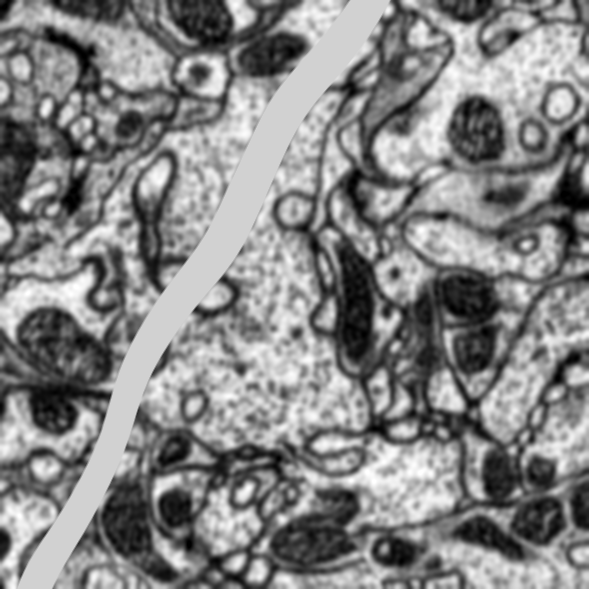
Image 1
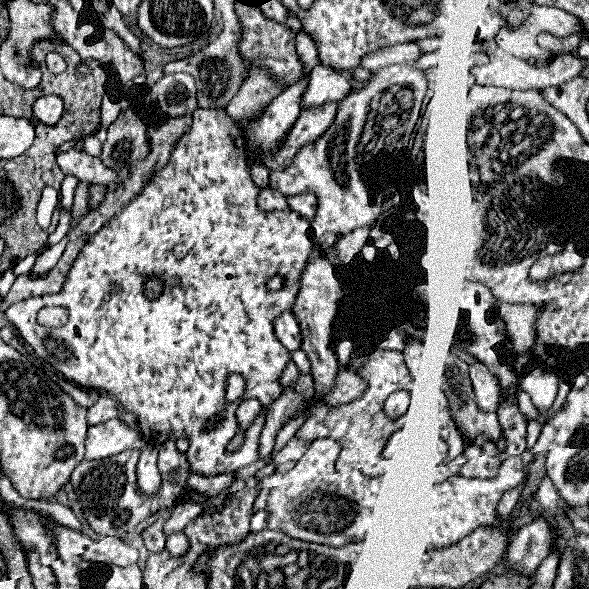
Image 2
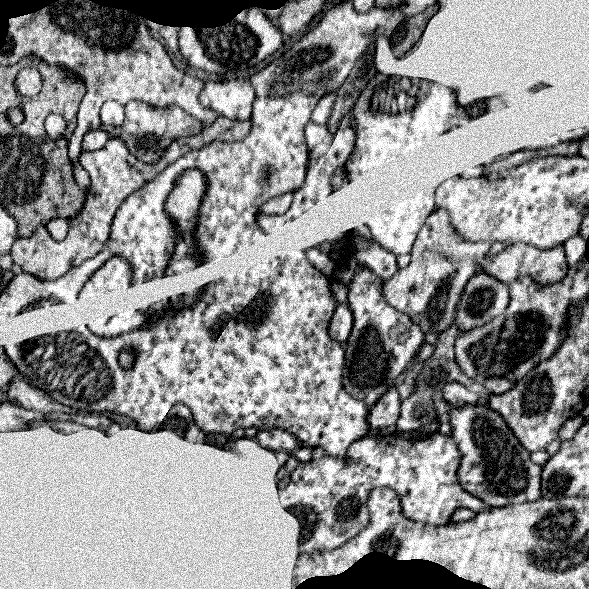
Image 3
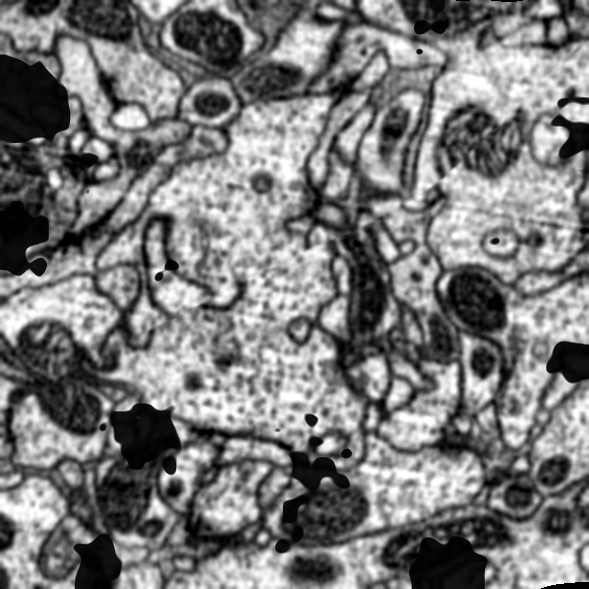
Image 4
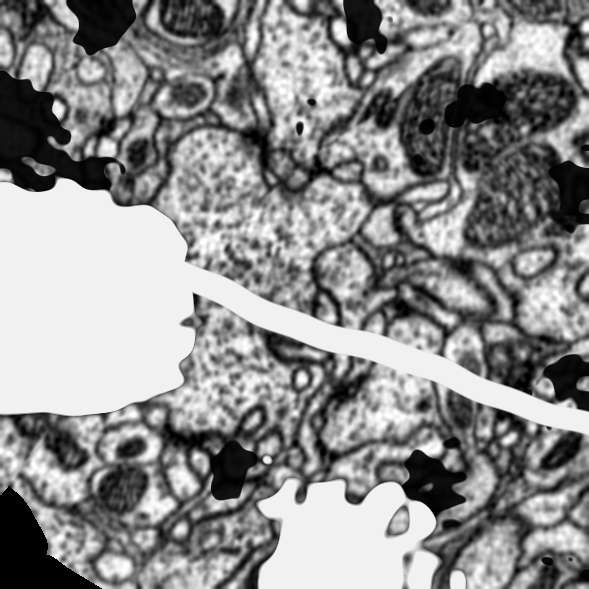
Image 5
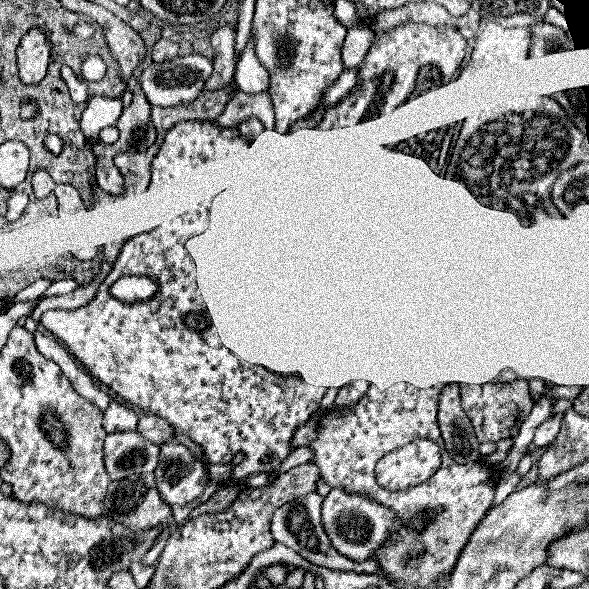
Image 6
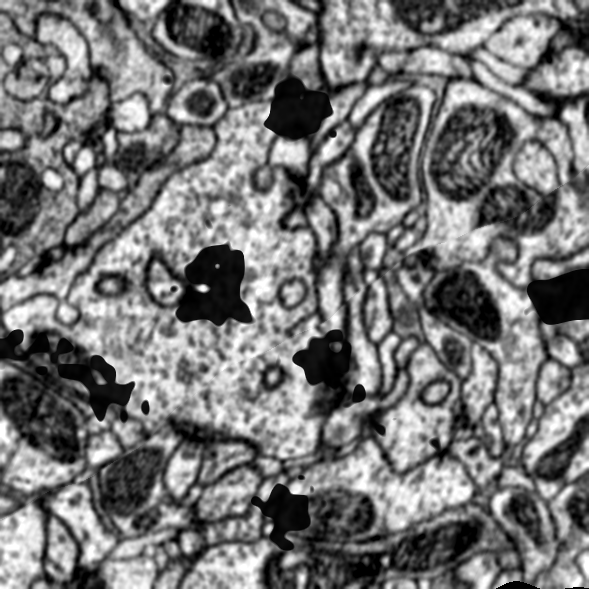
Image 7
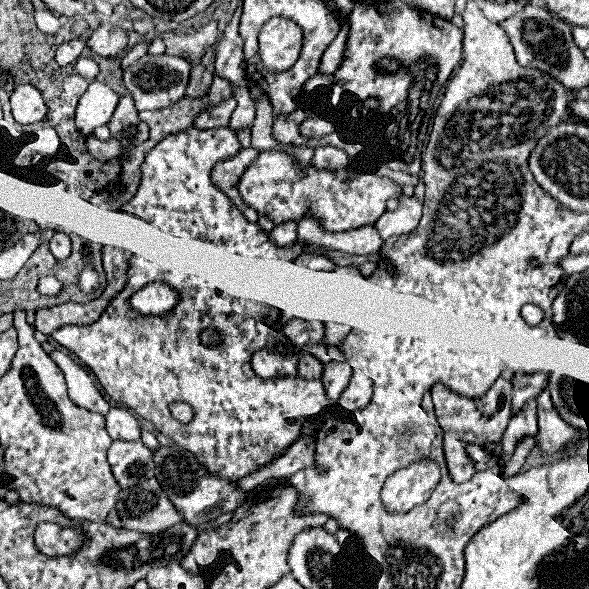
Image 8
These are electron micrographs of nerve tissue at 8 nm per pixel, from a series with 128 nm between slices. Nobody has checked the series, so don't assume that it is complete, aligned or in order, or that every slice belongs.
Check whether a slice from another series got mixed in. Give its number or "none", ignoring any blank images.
none

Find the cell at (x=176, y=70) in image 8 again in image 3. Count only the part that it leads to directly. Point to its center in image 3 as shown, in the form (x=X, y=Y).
(x=235, y=100)

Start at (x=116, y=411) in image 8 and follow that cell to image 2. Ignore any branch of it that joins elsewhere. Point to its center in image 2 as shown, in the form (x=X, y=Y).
(x=106, y=409)

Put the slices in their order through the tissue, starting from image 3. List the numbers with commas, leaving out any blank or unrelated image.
3, 1, 4, 7, 2, 5, 6, 8

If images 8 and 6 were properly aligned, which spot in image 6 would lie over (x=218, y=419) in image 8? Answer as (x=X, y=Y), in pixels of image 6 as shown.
(x=216, y=404)

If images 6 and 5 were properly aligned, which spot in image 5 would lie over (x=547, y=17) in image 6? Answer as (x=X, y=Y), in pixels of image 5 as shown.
(x=566, y=11)

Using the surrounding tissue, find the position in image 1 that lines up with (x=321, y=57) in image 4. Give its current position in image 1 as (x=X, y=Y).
(x=306, y=29)

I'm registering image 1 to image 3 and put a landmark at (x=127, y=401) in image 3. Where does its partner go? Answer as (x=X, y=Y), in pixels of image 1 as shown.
(x=150, y=394)

